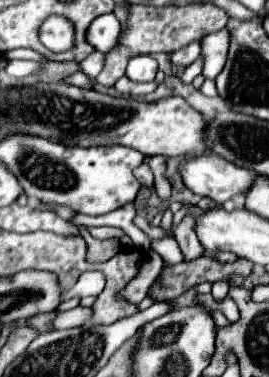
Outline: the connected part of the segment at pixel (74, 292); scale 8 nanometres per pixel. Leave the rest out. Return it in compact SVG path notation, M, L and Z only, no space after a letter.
M85 272L79 282L65 292L63 300L69 300L73 296L85 298L85 296L97 296L101 294L101 290L105 288L105 276L101 276L101 272Z

